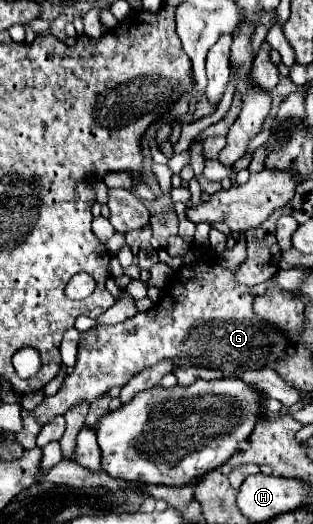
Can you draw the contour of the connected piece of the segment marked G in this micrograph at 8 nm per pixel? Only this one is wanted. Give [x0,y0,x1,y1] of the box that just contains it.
[16,257,290,449]

